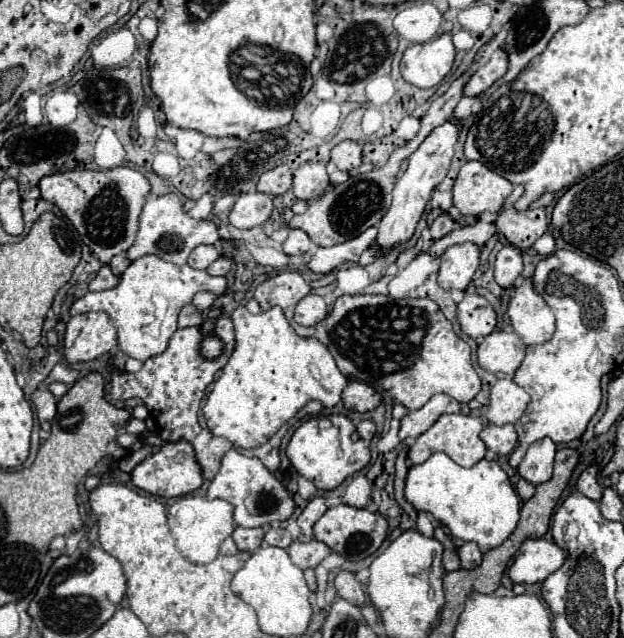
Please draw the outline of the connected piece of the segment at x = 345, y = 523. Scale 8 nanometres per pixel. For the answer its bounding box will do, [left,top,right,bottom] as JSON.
[313,505,387,561]

